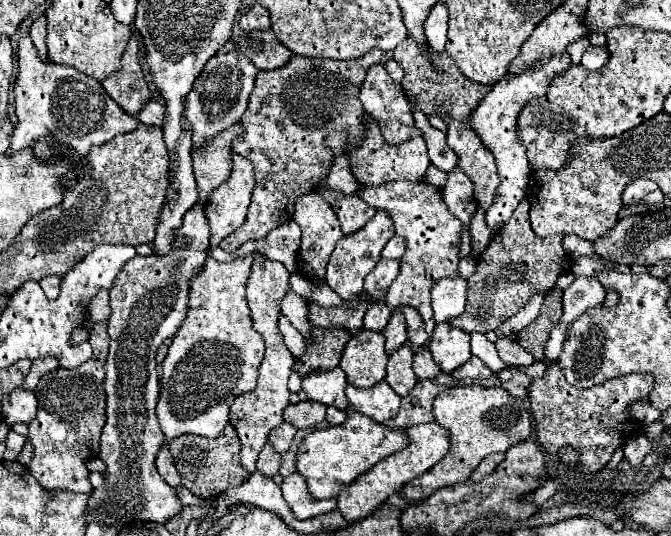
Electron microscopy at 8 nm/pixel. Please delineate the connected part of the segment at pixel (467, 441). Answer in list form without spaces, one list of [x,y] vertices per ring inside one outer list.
[[[479,384],[447,388],[433,402],[433,416],[441,428],[449,430],[451,446],[445,458],[441,458],[431,470],[399,490],[399,496],[405,500],[419,502],[431,496],[437,488],[469,480],[485,456],[493,452],[507,452],[511,446],[523,442],[531,434],[531,416],[525,404],[509,396],[503,388],[485,388]]]

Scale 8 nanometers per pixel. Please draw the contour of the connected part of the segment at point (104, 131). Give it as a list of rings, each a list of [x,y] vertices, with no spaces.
[[[21,34],[17,58],[19,76],[15,82],[15,114],[19,120],[9,150],[19,152],[31,146],[37,148],[41,160],[55,156],[57,148],[73,148],[79,156],[85,156],[91,146],[101,146],[117,134],[133,132],[137,128],[137,118],[119,108],[97,80],[65,64],[41,60],[29,34]]]

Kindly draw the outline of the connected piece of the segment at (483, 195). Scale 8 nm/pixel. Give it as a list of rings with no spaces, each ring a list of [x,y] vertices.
[[[439,116],[447,124],[447,144],[459,158],[459,168],[465,170],[469,180],[473,182],[473,196],[483,206],[489,208],[495,196],[495,188],[499,186],[495,158],[485,144],[481,144],[477,132],[469,122],[453,120],[451,116]]]

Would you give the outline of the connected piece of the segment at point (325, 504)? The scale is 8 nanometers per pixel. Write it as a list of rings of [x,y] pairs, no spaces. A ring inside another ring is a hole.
[[[297,472],[289,474],[283,484],[283,498],[289,504],[289,508],[293,510],[297,520],[305,520],[305,518],[313,518],[319,514],[325,514],[329,510],[335,510],[335,498],[329,500],[315,500],[309,496],[307,488],[305,488],[305,478]]]

